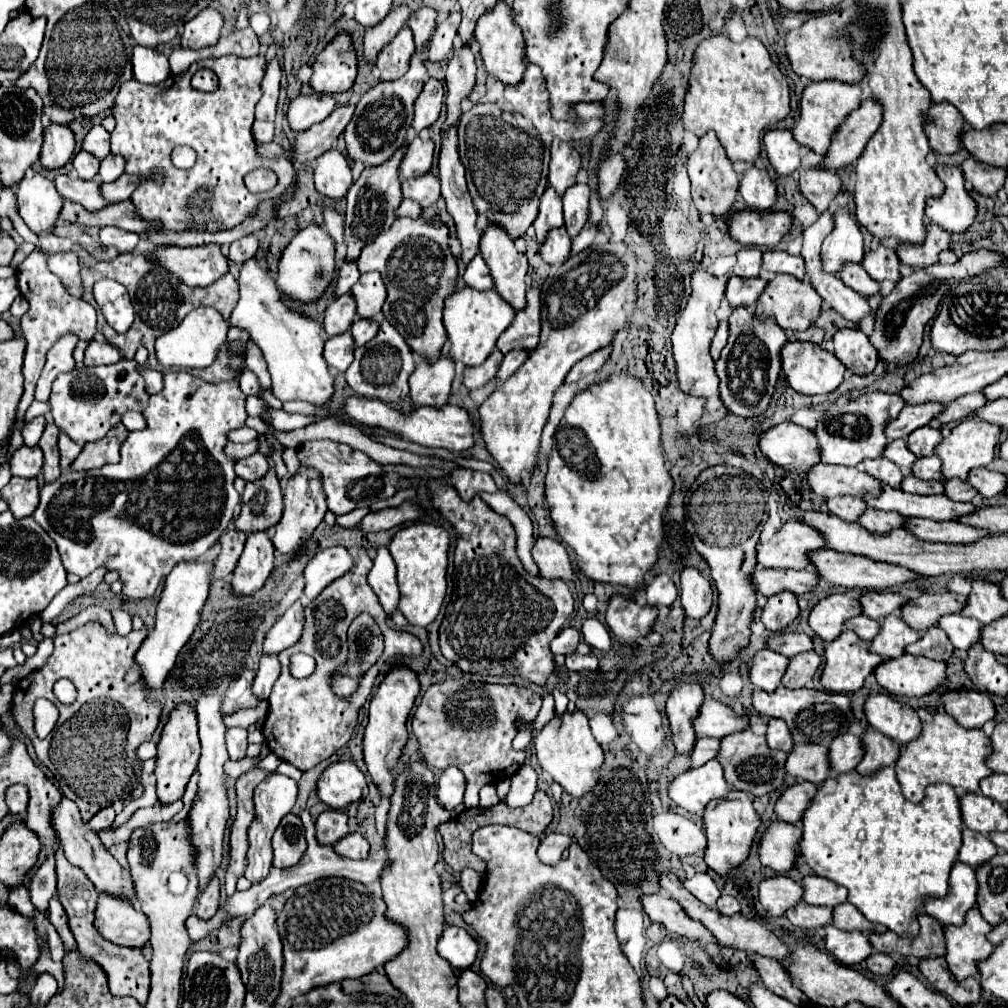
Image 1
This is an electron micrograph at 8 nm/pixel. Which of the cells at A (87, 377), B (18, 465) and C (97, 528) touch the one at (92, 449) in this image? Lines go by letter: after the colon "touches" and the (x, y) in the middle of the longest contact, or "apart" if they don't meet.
A: touches (104, 434)
B: apart
C: touches (107, 463)

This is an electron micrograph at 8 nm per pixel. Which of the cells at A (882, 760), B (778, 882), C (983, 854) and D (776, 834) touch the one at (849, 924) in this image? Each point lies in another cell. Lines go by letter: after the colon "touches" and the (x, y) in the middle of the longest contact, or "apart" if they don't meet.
A: apart
B: apart
C: apart
D: apart

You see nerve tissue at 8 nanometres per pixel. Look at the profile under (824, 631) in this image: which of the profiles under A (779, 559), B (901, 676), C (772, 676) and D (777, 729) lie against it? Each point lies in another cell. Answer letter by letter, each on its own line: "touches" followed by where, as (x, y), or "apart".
A: apart
B: apart
C: apart
D: apart

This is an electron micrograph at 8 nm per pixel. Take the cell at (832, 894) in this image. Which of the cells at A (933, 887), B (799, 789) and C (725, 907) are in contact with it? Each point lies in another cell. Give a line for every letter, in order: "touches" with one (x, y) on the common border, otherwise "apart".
A: touches (835, 883)
B: apart
C: apart

